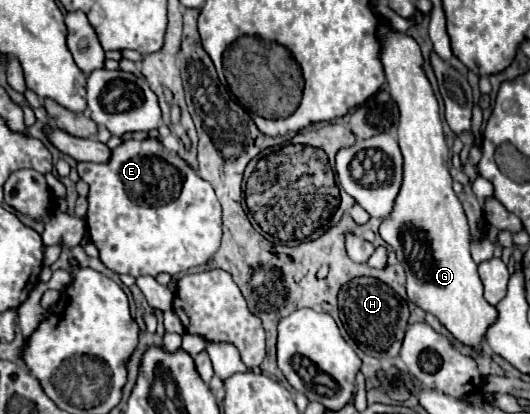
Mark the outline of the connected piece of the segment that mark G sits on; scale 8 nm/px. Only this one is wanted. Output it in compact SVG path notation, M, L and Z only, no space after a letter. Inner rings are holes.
M380 26L378 36L382 40L380 62L386 70L388 90L400 108L398 144L404 156L400 192L378 232L406 270L408 298L434 314L460 342L482 348L484 332L494 322L496 308L484 300L476 262L470 256L470 226L452 190L440 108L422 70L422 52L410 36L392 32L388 26Z

